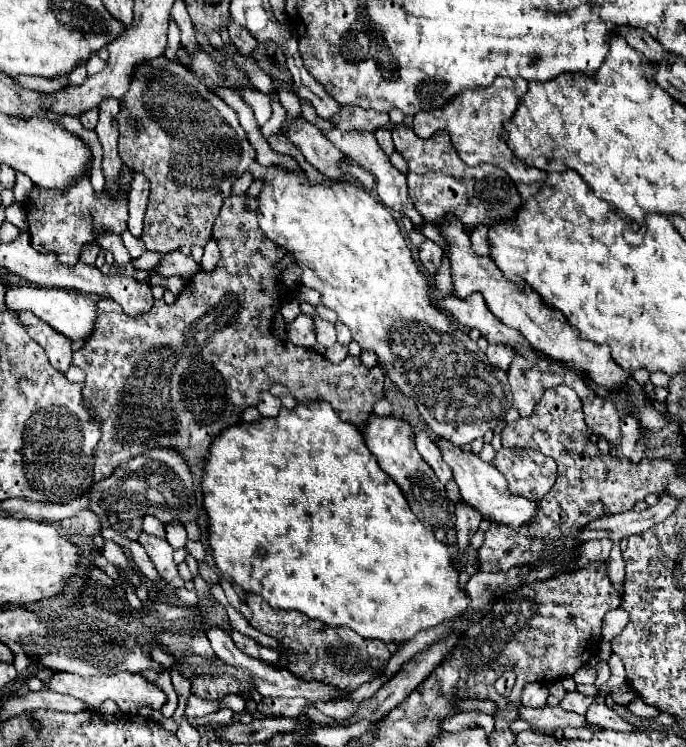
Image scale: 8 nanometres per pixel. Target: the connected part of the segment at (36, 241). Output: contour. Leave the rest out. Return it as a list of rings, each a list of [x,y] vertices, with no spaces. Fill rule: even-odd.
[[[126,166],[122,170],[122,176],[118,176],[118,192],[116,194],[112,194],[108,188],[104,188],[102,192],[96,192],[90,178],[80,178],[70,188],[64,188],[64,190],[42,188],[42,186],[34,184],[28,198],[22,204],[22,208],[26,212],[26,218],[28,218],[28,226],[30,226],[30,244],[38,252],[56,252],[58,260],[62,260],[62,264],[76,264],[78,258],[80,258],[82,248],[96,242],[98,236],[102,236],[104,232],[122,234],[128,228],[128,192],[130,192],[130,184],[132,184],[132,170],[126,168]]]

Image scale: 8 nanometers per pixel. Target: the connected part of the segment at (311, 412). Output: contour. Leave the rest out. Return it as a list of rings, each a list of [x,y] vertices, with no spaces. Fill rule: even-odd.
[[[324,400],[314,402],[298,402],[294,410],[280,408],[276,418],[260,418],[258,422],[238,422],[220,432],[218,438],[212,440],[208,448],[208,458],[202,472],[202,506],[208,514],[208,546],[212,550],[214,564],[218,570],[234,582],[242,592],[262,596],[272,608],[298,610],[314,620],[330,628],[348,626],[356,634],[364,638],[378,638],[384,642],[402,642],[410,640],[420,630],[432,628],[440,622],[460,616],[468,608],[468,596],[458,588],[458,572],[452,568],[452,556],[446,544],[438,542],[434,532],[426,530],[422,522],[410,512],[406,498],[400,488],[380,470],[374,454],[362,444],[362,436],[358,436],[358,428],[354,424],[346,424],[338,420],[332,406]]]

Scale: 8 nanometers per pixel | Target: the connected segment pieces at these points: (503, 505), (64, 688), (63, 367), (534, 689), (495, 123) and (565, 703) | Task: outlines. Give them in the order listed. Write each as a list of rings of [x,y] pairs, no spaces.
[[[438,438],[438,448],[442,452],[442,458],[444,462],[452,468],[454,472],[454,480],[460,488],[460,494],[462,498],[482,514],[484,520],[488,522],[498,522],[498,524],[504,524],[504,526],[510,526],[514,530],[530,524],[536,514],[538,514],[538,506],[536,502],[532,500],[526,500],[522,496],[512,496],[510,490],[508,490],[508,484],[506,484],[506,478],[502,476],[502,472],[498,472],[492,464],[484,462],[478,454],[472,454],[472,452],[466,452],[458,446],[454,446],[450,440],[446,438]]]
[[[58,672],[52,676],[52,680],[46,680],[46,686],[48,686],[48,690],[80,698],[92,708],[96,708],[104,700],[114,700],[124,714],[136,714],[144,706],[148,706],[152,710],[160,710],[166,702],[166,694],[154,682],[146,680],[142,674],[132,674],[132,672],[100,674],[100,676],[90,676],[90,678],[82,678],[82,676],[68,674],[68,672]]]
[[[22,312],[20,314],[22,322],[26,324],[30,336],[44,348],[44,352],[50,358],[50,364],[58,368],[60,372],[66,372],[68,366],[72,364],[72,342],[40,318],[36,318],[32,312]]]
[[[530,682],[522,690],[522,704],[524,706],[530,706],[530,708],[544,706],[546,704],[546,698],[548,698],[548,690],[540,682]]]
[[[496,78],[494,84],[490,84],[488,88],[464,90],[464,92],[456,94],[454,100],[446,102],[442,108],[430,108],[430,110],[418,112],[412,120],[414,132],[420,138],[430,138],[436,130],[446,130],[450,134],[454,150],[458,152],[458,156],[464,164],[476,166],[480,162],[488,162],[488,164],[494,164],[494,166],[506,170],[508,176],[514,180],[522,200],[528,200],[530,196],[534,196],[538,192],[538,188],[542,188],[542,184],[546,184],[546,172],[520,162],[510,152],[510,148],[506,144],[506,130],[502,128],[502,122],[514,114],[518,100],[526,94],[526,88],[528,88],[526,80]]]
[[[574,690],[574,692],[566,692],[566,696],[562,698],[560,706],[562,706],[564,710],[576,712],[576,714],[586,714],[588,706],[590,706],[594,700],[596,700],[596,696],[586,696],[586,694]]]

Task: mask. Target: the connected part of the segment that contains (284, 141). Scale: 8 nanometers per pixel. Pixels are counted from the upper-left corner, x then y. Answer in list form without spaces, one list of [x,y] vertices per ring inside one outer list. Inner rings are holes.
[[[276,133],[268,138],[268,142],[273,150],[292,156],[298,165],[310,176],[312,182],[326,182],[324,176],[320,174],[303,156],[297,147],[288,138],[280,133]]]

